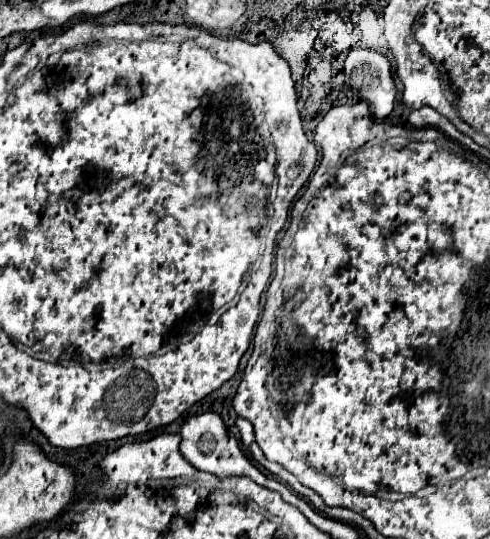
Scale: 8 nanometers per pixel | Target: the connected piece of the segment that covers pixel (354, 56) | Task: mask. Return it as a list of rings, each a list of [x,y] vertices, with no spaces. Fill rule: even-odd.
[[[353,49],[345,61],[345,75],[347,85],[357,87],[377,119],[385,119],[393,111],[397,89],[385,55],[369,49]]]

